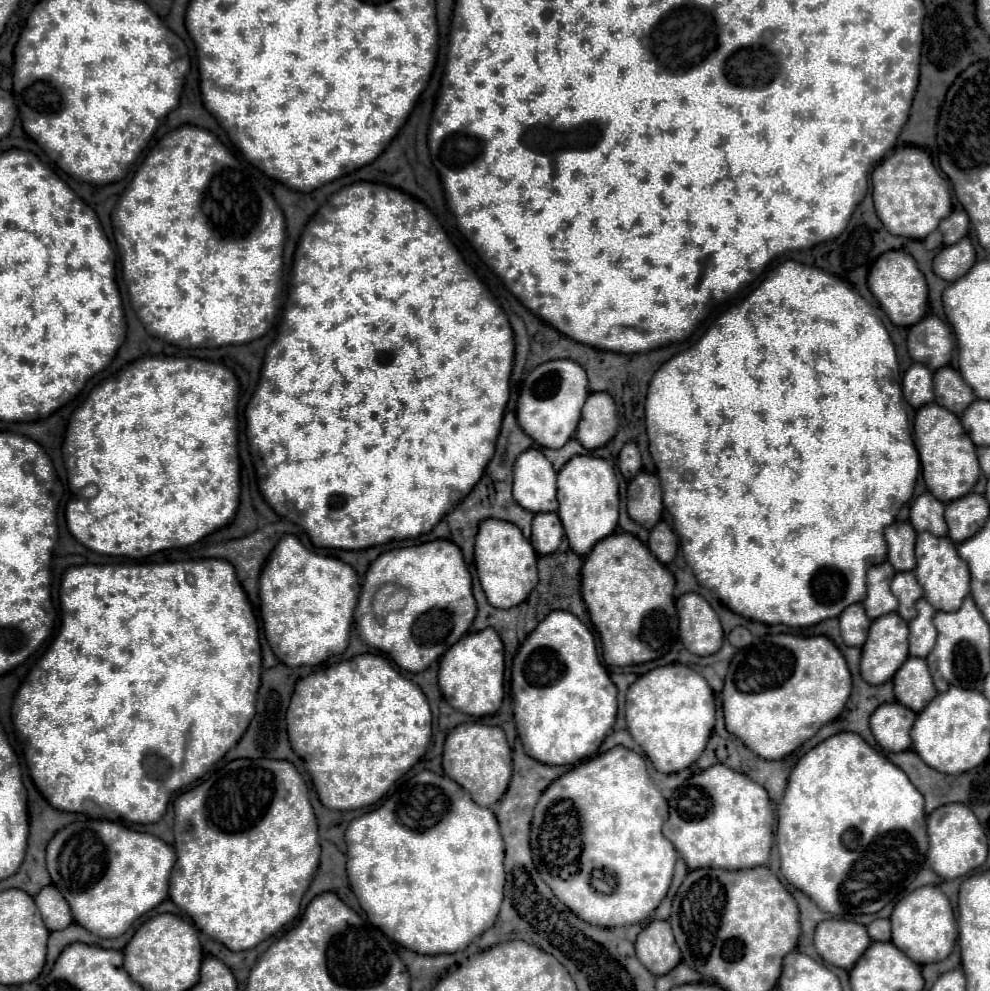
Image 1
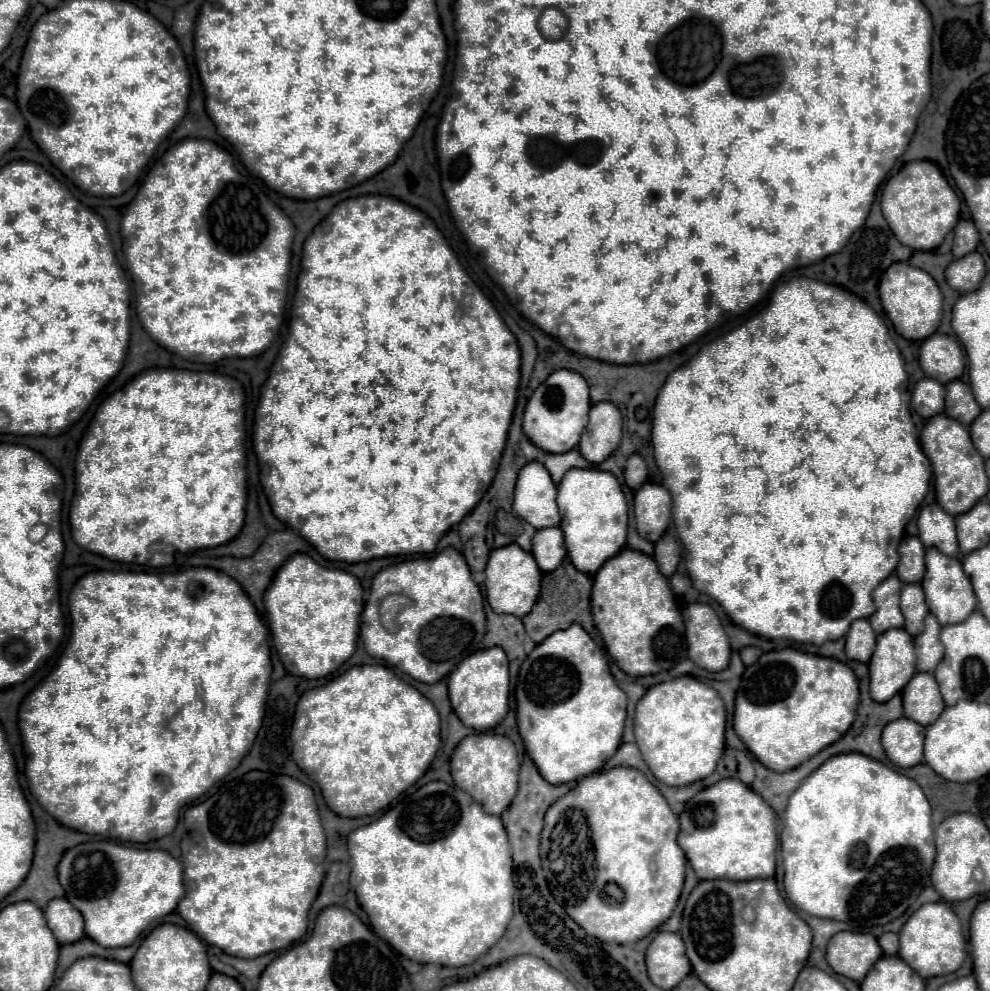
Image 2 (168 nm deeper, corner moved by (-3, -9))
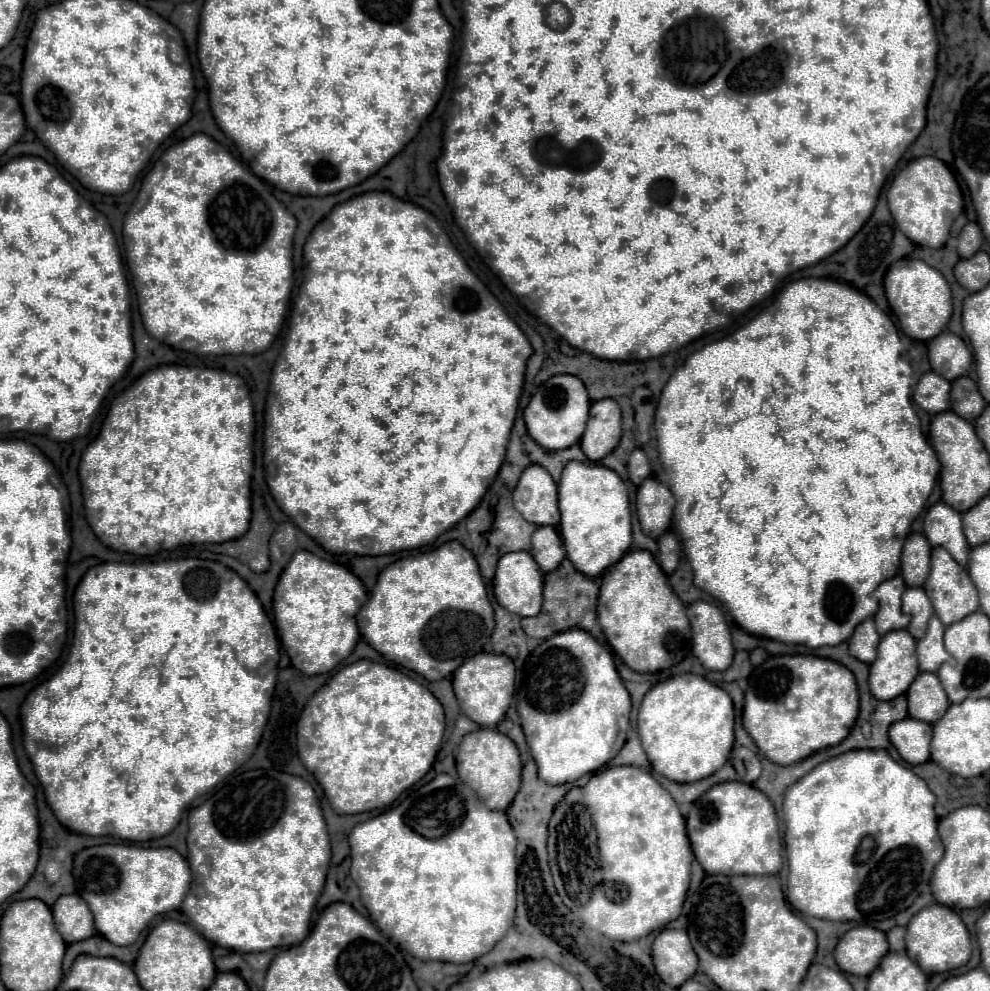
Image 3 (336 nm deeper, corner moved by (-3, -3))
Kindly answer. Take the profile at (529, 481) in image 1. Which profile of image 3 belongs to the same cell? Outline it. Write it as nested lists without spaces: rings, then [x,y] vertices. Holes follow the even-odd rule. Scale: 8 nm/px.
[[[528,466],[512,494],[516,510],[536,526],[558,526],[558,488],[542,466]]]

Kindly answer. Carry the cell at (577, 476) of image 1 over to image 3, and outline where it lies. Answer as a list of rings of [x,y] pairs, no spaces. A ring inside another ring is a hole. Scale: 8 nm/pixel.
[[[568,462],[558,482],[560,508],[560,536],[568,560],[574,568],[588,576],[600,578],[612,564],[616,564],[630,548],[630,502],[620,476],[602,464]]]

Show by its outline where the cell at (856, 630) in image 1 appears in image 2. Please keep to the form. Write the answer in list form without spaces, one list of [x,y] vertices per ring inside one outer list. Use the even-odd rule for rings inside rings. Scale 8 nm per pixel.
[[[866,618],[854,620],[846,634],[846,656],[850,660],[868,662],[876,644],[876,634],[870,628],[870,622]]]

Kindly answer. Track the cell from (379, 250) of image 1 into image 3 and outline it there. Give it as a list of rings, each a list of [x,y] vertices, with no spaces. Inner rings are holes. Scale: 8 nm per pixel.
[[[366,192],[360,194],[348,202],[338,204],[308,236],[303,249],[303,275],[304,281],[300,286],[300,291],[297,299],[292,306],[290,312],[290,332],[284,344],[282,354],[278,356],[274,370],[272,370],[272,380],[270,380],[270,388],[268,388],[268,398],[266,398],[266,428],[264,428],[264,466],[266,466],[266,484],[270,488],[270,494],[274,496],[274,500],[278,502],[278,506],[282,508],[282,512],[286,516],[292,518],[292,522],[304,530],[308,536],[312,536],[322,548],[326,548],[328,552],[334,554],[358,554],[358,556],[382,556],[382,554],[394,554],[400,550],[414,550],[414,548],[422,548],[432,544],[442,532],[450,530],[452,526],[456,526],[464,516],[468,516],[482,500],[482,496],[486,494],[488,486],[494,482],[504,454],[506,454],[506,444],[510,438],[510,430],[514,426],[514,418],[516,418],[516,410],[518,410],[518,398],[522,392],[522,384],[524,384],[524,370],[526,370],[526,360],[532,354],[532,346],[528,342],[528,338],[524,336],[524,332],[514,324],[514,320],[508,316],[500,302],[492,296],[492,292],[478,280],[478,276],[468,268],[468,264],[460,255],[460,252],[454,248],[454,244],[450,242],[450,238],[446,236],[446,232],[440,228],[438,220],[420,206],[404,202],[400,198],[396,198],[390,192]]]

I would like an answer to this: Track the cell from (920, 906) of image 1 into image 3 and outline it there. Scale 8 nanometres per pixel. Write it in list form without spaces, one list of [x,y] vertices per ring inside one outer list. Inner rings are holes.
[[[930,904],[920,910],[908,924],[906,934],[906,954],[926,972],[926,974],[940,974],[954,968],[964,966],[972,956],[970,934],[958,916],[958,912],[950,910],[948,906]]]

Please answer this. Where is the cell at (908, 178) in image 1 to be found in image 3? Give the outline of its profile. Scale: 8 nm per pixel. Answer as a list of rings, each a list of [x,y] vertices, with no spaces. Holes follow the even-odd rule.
[[[922,156],[912,160],[900,174],[894,178],[888,190],[888,206],[894,214],[898,228],[918,246],[940,248],[946,244],[952,222],[960,216],[964,202],[960,186],[950,172],[950,168],[932,156]]]

